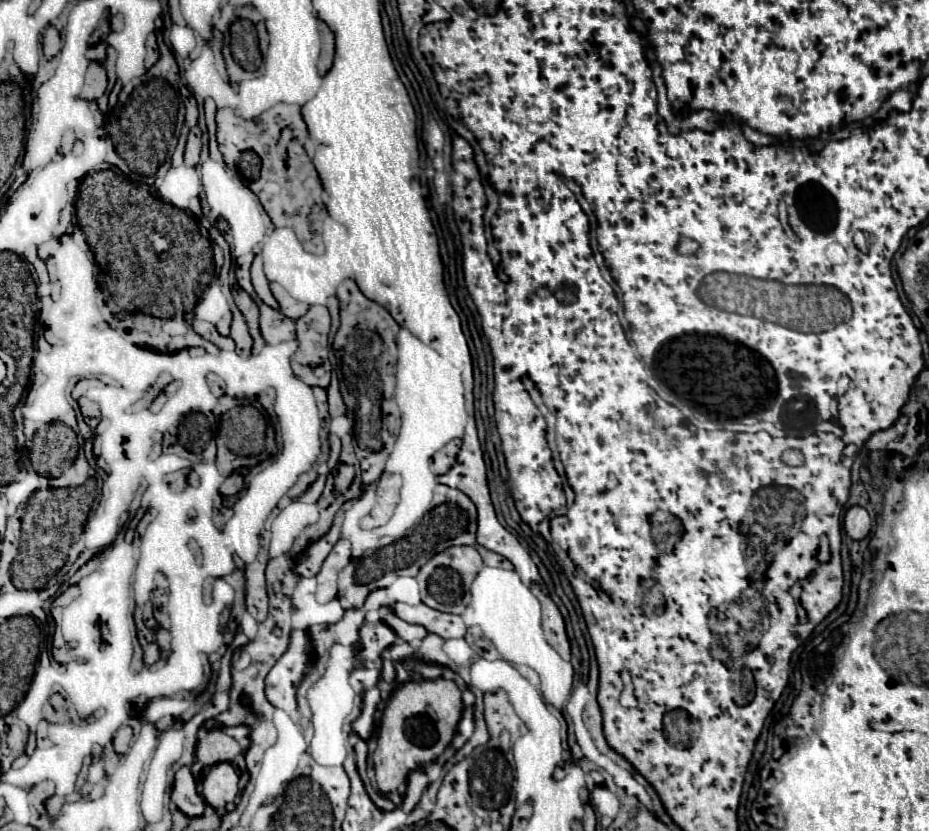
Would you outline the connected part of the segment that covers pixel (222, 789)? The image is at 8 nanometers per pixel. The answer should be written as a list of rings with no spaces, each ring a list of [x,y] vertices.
[[[231,763],[213,765],[203,781],[203,799],[219,813],[225,815],[235,809],[235,797],[239,793],[239,775]]]

